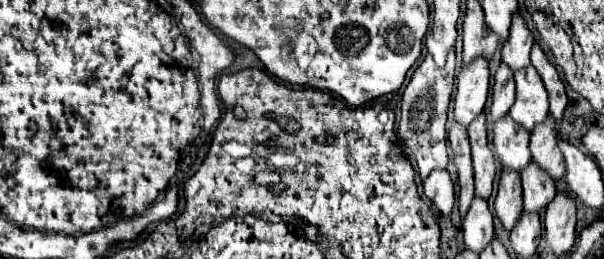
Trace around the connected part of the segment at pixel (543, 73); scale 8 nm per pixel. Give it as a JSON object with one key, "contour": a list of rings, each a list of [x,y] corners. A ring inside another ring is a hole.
{"contour":[[[534,43],[534,47],[532,47],[532,63],[536,65],[536,69],[538,69],[544,85],[546,85],[546,91],[548,91],[548,97],[550,97],[550,113],[556,117],[556,123],[560,125],[562,111],[564,111],[568,99],[566,99],[564,83],[562,83],[562,79],[558,75],[558,69],[546,57],[546,53],[540,49],[538,43]]]}

